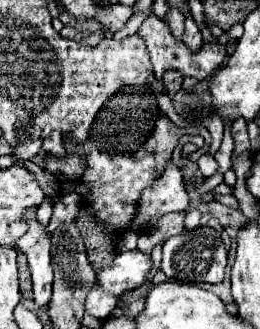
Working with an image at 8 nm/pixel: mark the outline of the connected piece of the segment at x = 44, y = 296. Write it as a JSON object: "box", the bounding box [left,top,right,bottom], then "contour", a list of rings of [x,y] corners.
{"box":[17,209,53,307],"contour":[[[37,209],[25,211],[25,223],[27,233],[17,239],[17,247],[27,255],[31,277],[33,277],[33,299],[39,307],[45,307],[51,299],[51,283],[53,283],[53,271],[51,271],[51,237],[37,221]]]}

